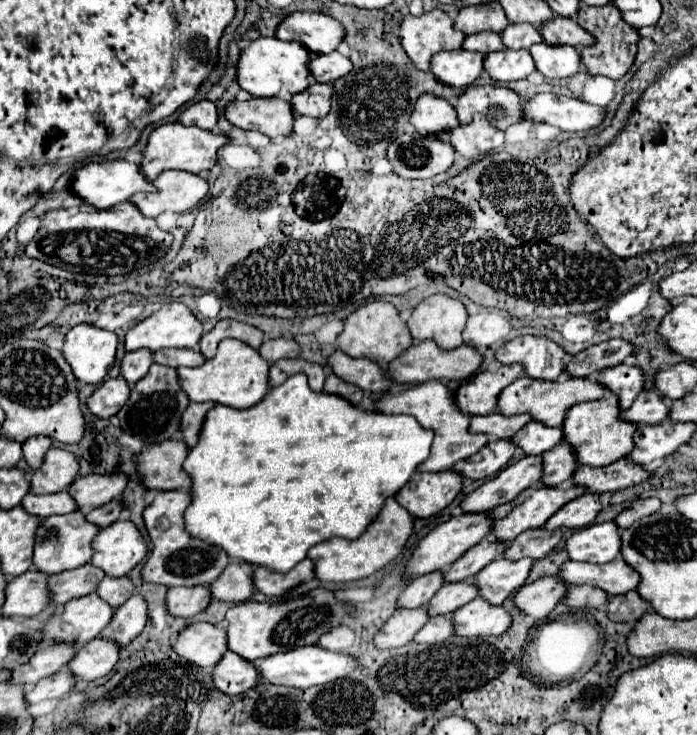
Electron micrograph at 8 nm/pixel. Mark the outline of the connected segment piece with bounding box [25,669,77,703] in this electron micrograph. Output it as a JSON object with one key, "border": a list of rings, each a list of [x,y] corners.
{"border":[[[59,669],[53,677],[45,677],[41,681],[37,681],[37,685],[29,691],[25,691],[25,701],[27,703],[39,703],[43,699],[59,699],[61,695],[67,695],[73,685],[75,685],[75,677],[67,671],[67,669]]]}

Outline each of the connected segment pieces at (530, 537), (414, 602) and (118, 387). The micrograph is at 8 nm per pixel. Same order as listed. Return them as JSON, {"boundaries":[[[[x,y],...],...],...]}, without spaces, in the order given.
{"boundaries":[[[[529,529],[529,531],[521,533],[513,543],[507,545],[505,559],[511,559],[511,561],[519,561],[523,557],[531,557],[535,561],[543,559],[559,543],[561,533],[563,531],[551,531],[551,533],[547,533],[545,529]]],[[[435,571],[435,573],[411,579],[411,583],[401,591],[397,599],[397,609],[415,609],[425,605],[425,601],[429,601],[435,595],[435,591],[443,585],[441,575],[443,575],[441,571]]],[[[123,377],[107,379],[95,389],[95,393],[85,401],[85,405],[93,415],[109,419],[125,405],[125,401],[129,399],[129,391],[131,389]]]]}

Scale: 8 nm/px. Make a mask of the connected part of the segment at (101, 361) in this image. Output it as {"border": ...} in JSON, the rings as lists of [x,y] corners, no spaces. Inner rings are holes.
{"border":[[[75,325],[65,335],[61,353],[69,361],[79,383],[99,385],[115,361],[117,345],[119,339],[113,331],[93,325]]]}

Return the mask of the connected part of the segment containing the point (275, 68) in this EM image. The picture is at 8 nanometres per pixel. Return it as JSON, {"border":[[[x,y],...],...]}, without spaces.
{"border":[[[259,37],[251,41],[251,45],[241,53],[241,59],[237,63],[239,85],[253,97],[281,97],[285,101],[291,101],[293,95],[305,91],[311,83],[309,55],[311,53],[297,41],[285,43],[277,37]]]}

